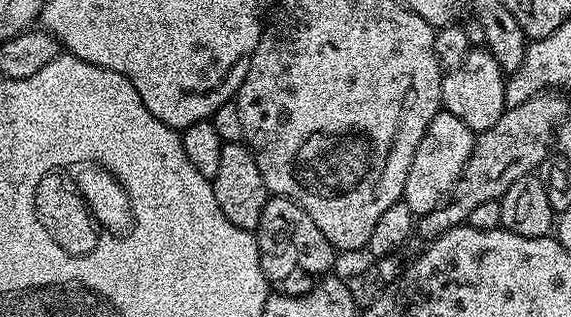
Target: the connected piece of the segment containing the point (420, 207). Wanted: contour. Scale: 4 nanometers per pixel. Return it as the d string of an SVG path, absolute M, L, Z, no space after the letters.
M440 111L428 123L428 131L424 131L424 139L420 139L420 147L416 147L416 155L412 155L412 167L408 167L408 179L404 183L402 200L414 214L421 215L432 211L452 191L456 179L464 171L468 159L472 155L475 132L468 128L456 115Z

